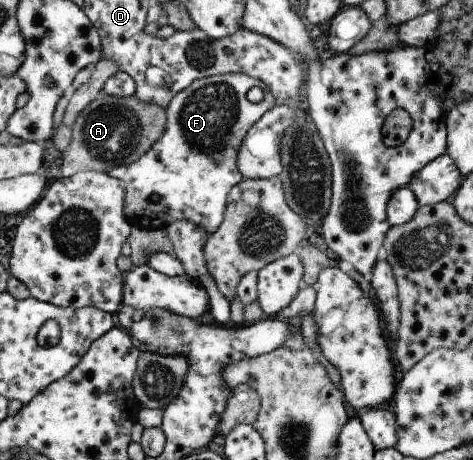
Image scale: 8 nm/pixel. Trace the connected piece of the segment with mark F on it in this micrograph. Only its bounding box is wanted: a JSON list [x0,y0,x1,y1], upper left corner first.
[106,73,276,234]

